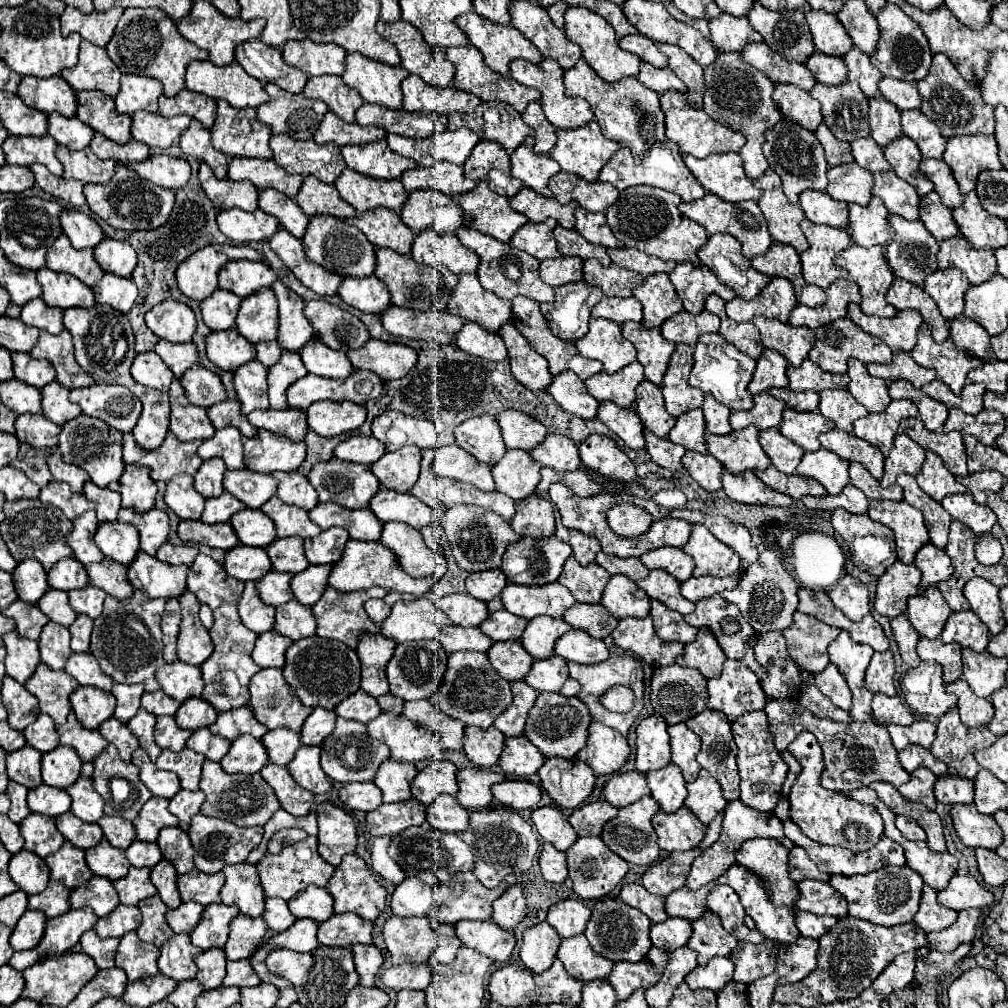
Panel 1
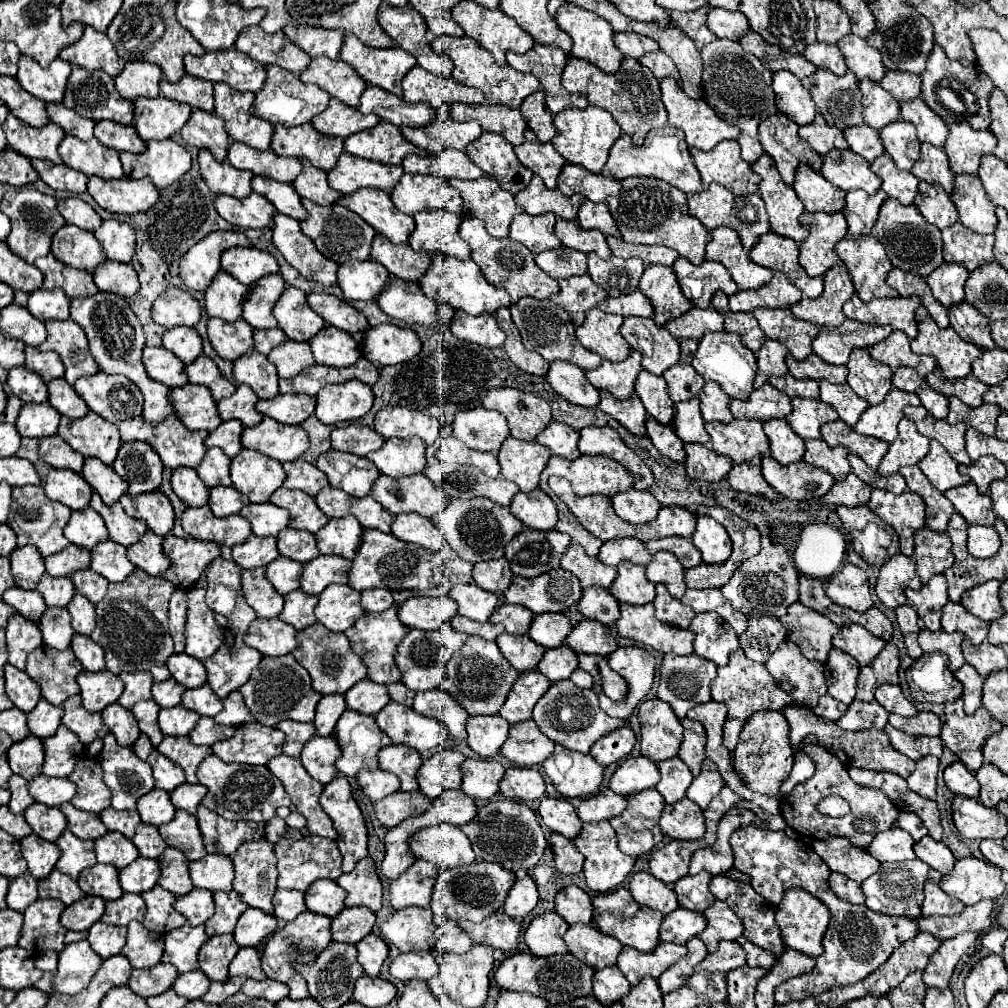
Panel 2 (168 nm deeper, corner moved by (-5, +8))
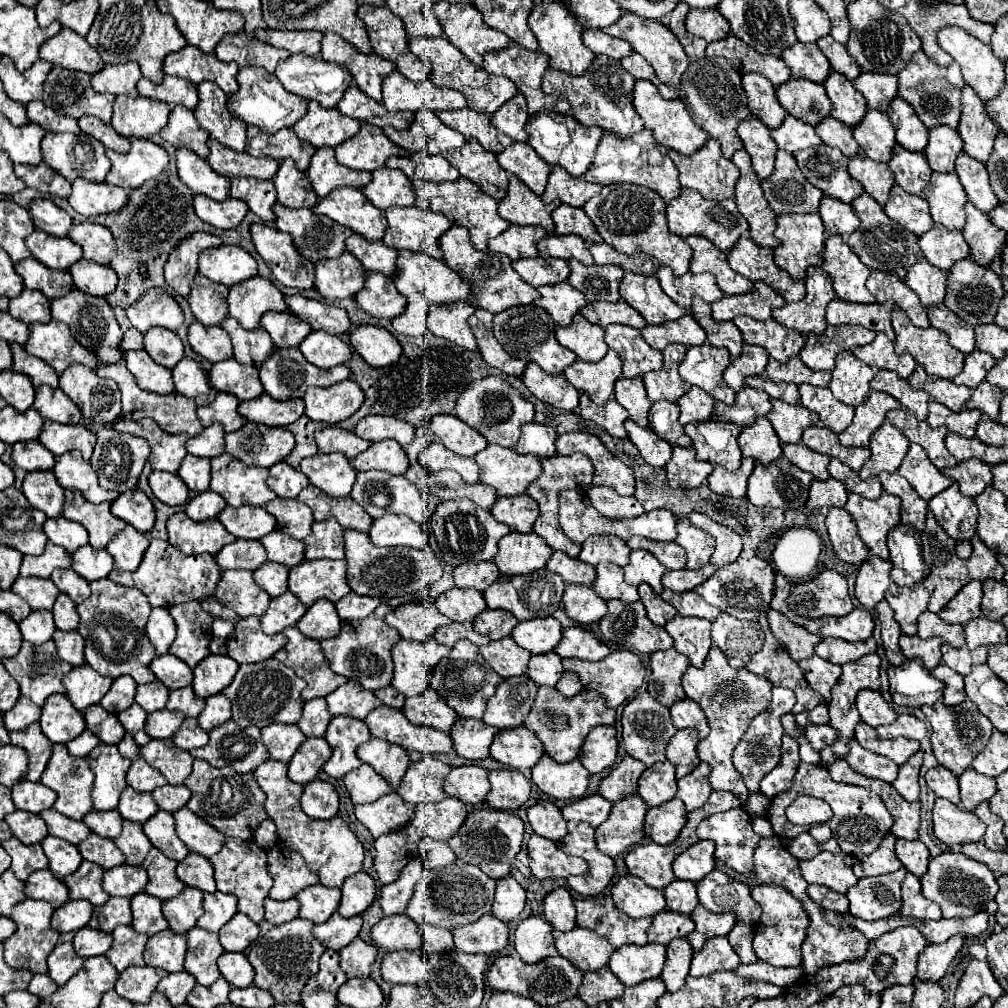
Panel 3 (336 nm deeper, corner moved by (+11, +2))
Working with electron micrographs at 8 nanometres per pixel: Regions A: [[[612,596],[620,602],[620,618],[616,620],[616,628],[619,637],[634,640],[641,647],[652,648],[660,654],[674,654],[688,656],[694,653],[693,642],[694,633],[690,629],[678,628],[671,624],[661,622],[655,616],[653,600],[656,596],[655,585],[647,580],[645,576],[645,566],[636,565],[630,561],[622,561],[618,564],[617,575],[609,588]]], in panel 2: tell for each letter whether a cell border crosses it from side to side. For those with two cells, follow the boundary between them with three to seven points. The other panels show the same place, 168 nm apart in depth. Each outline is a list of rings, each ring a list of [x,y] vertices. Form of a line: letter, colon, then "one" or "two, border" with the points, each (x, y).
A: two, border (652, 603), (623, 603), (621, 605)

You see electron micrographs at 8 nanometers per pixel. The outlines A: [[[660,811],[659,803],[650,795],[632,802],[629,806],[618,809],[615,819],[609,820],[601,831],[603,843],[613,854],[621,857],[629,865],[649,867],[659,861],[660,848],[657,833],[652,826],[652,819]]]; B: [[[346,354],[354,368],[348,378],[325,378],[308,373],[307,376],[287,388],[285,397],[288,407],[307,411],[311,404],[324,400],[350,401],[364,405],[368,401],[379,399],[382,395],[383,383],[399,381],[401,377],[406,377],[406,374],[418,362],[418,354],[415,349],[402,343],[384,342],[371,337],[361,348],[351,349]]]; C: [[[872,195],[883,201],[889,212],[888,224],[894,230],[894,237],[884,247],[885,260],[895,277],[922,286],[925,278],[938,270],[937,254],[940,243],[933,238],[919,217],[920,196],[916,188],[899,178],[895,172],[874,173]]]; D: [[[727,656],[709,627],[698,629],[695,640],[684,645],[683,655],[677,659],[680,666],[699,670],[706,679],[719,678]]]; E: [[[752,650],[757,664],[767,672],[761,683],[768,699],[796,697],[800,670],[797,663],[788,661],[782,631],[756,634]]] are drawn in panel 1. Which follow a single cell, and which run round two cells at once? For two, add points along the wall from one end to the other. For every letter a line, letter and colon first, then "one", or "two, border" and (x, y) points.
A: one
B: two, border (354, 369), (369, 369), (384, 382)
C: two, border (889, 215), (894, 213), (902, 215), (909, 220), (919, 220)
D: one
E: one

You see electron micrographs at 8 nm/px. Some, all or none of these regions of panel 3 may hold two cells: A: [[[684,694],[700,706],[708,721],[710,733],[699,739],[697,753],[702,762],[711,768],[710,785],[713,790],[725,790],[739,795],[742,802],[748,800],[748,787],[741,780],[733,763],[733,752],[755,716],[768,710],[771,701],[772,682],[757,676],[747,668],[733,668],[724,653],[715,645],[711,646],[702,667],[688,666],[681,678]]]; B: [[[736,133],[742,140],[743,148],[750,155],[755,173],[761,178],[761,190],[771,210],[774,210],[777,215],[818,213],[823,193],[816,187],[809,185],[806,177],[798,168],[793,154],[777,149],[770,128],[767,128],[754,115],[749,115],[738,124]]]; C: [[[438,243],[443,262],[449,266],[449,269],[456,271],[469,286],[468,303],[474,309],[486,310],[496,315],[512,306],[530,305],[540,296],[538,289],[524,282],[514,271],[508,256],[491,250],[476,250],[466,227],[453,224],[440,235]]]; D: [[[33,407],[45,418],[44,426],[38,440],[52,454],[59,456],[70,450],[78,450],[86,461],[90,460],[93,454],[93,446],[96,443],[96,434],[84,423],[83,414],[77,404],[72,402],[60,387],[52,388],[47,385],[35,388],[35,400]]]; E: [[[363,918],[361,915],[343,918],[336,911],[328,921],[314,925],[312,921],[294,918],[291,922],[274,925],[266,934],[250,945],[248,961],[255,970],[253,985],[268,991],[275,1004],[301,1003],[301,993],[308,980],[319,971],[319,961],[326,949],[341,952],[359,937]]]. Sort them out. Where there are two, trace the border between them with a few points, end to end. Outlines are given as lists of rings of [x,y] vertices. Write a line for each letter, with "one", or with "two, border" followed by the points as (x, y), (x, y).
A: one
B: two, border (777, 149), (774, 155), (772, 172), (761, 179)
C: one
D: two, border (45, 420), (52, 419), (60, 423), (74, 425), (84, 423)
E: two, border (314, 925), (311, 929), (312, 934), (327, 948)

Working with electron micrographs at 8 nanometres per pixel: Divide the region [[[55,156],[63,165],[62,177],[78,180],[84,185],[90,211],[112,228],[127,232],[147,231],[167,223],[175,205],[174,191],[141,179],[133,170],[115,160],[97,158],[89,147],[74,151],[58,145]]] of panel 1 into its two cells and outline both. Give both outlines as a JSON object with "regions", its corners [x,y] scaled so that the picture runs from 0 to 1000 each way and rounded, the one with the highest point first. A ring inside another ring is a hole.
{"regions":[[[[58,144],[55,155],[63,164],[62,176],[77,179],[82,184],[106,183],[114,174],[115,160],[96,157],[88,146],[73,150]]],[[[115,162],[114,174],[110,180],[106,183],[83,184],[83,192],[90,210],[111,226],[126,230],[158,226],[166,221],[174,203],[173,189],[140,178],[132,169],[119,162]]]]}

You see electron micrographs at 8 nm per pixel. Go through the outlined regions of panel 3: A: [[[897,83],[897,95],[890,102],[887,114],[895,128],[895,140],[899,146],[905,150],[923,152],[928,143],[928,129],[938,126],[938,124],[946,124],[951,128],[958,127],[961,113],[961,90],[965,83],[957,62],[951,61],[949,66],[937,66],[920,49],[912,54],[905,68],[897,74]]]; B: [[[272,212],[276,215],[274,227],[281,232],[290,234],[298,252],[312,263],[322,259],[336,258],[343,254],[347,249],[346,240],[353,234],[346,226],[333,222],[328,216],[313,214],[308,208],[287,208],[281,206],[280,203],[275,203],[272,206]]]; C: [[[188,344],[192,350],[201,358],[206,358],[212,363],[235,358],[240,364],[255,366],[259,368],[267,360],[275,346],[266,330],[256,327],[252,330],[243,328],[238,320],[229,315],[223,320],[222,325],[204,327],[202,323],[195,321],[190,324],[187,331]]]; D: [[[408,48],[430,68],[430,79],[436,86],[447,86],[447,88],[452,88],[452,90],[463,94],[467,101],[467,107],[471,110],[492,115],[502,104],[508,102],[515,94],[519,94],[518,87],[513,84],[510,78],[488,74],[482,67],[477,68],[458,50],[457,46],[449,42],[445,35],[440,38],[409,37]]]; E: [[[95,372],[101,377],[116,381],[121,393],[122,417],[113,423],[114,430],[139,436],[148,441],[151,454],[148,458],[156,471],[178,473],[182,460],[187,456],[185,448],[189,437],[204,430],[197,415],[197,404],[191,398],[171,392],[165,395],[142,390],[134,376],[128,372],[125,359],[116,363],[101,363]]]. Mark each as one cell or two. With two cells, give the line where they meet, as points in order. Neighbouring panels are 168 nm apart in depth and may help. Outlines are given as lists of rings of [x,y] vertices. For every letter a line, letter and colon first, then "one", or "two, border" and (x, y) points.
A: two, border (897, 95), (910, 104), (916, 116), (927, 129)
B: one
C: two, border (221, 325), (231, 343), (233, 356)
D: one
E: two, border (121, 417), (132, 420), (150, 418), (160, 428), (169, 433), (185, 433), (188, 437)

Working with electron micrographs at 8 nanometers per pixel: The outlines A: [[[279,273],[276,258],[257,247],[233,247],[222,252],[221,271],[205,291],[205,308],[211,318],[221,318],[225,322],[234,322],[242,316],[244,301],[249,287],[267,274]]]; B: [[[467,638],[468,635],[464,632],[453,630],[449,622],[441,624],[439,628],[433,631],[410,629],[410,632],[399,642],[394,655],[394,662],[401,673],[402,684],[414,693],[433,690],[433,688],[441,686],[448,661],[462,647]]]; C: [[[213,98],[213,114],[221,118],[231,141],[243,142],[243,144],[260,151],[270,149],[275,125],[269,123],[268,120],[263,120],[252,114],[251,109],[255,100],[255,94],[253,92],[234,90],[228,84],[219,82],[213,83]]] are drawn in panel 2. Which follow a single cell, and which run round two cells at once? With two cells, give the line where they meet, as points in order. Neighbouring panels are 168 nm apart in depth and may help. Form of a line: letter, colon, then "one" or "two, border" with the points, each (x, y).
A: two, border (221, 270), (224, 269), (248, 287)
B: one
C: one

